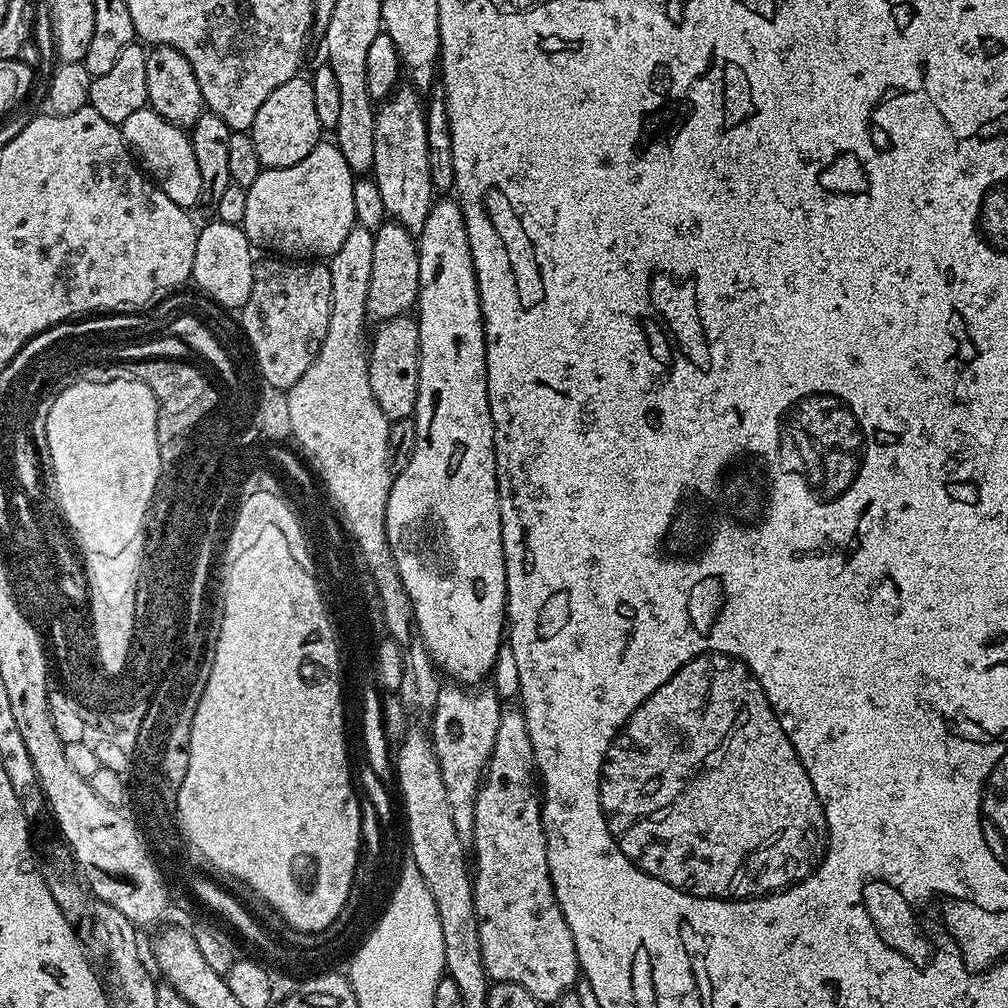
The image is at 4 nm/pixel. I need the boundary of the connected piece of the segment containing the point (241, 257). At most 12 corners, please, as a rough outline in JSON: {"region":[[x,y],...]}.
{"region":[[217,219],[196,233],[192,280],[239,310],[254,282],[254,247]]}

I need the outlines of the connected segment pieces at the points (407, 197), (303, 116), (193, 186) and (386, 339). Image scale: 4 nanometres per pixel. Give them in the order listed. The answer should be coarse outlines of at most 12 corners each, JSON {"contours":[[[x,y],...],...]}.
{"contours":[[[381,104],[371,175],[385,213],[419,234],[434,203],[426,104]],[[311,79],[262,102],[250,135],[265,169],[302,162],[322,140]],[[150,106],[120,133],[180,208],[202,200],[191,135]],[[405,314],[371,337],[370,390],[389,422],[416,411],[420,333]]]}

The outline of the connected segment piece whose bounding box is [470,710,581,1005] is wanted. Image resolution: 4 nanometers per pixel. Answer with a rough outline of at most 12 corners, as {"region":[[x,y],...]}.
{"region":[[523,711],[474,806],[472,893],[493,981],[555,1005],[581,975],[546,858]]}

